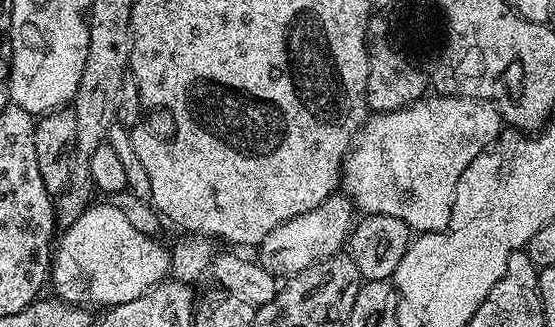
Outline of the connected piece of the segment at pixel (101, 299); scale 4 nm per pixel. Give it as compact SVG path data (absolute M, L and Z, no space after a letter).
M111 201L94 202L85 208L85 211L74 223L68 224L65 231L60 232L55 243L55 250L51 255L51 287L55 290L56 298L62 303L76 303L78 305L92 305L97 309L108 309L135 301L143 293L147 293L156 283L162 282L171 271L171 251L160 242L160 238L139 233L127 216L119 213Z

